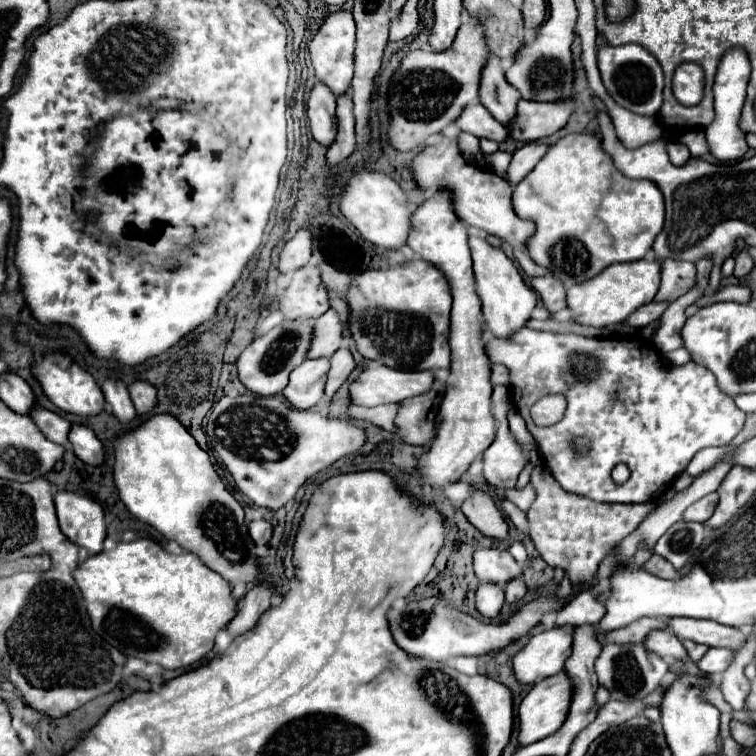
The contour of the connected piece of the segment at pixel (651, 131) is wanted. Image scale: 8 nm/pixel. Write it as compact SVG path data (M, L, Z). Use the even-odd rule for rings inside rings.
M599 85L599 87L593 87L595 95L599 95L607 109L609 109L609 115L611 115L611 121L615 125L615 131L619 135L619 139L623 141L625 147L639 147L643 143L649 143L653 139L657 139L663 129L661 125L657 125L655 117L639 117L635 113L629 113L629 111L623 111L619 105L615 105L611 101L611 97L607 95L607 91Z

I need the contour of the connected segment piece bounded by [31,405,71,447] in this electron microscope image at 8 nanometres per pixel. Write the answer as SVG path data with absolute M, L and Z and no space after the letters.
M37 405L31 413L31 419L35 421L35 425L41 429L41 433L49 439L55 441L63 447L69 445L69 431L71 431L71 423L65 421L61 415L43 409L41 405Z

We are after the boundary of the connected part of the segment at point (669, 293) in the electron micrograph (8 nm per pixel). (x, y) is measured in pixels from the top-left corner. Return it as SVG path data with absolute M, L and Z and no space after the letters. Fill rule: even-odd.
M665 259L661 273L661 289L655 299L675 301L677 297L689 293L697 285L695 265L679 259Z

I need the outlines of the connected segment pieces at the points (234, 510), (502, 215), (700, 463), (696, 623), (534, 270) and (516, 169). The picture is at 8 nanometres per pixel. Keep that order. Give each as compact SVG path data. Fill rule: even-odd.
M153 415L141 427L115 439L113 477L121 501L139 521L195 553L231 585L255 583L261 575L251 551L255 545L243 521L243 507L225 489L209 455L175 417Z
M445 137L437 145L425 147L421 153L417 153L417 157L413 157L411 169L413 169L417 185L425 191L429 191L429 189L435 191L441 185L449 185L449 189L453 189L453 193L455 193L453 205L457 209L457 215L467 225L483 229L485 233L495 235L513 247L521 245L523 249L527 249L529 239L535 233L535 223L531 219L521 219L513 213L513 205L511 205L513 187L503 177L499 177L491 171L477 169L475 165L469 165L469 161L465 161L461 157L455 139Z
M709 447L709 449L701 449L701 451L697 451L695 457L691 459L691 463L689 463L689 467L687 467L687 473L689 473L691 477L695 477L695 475L703 473L705 469L713 467L713 465L715 465L723 455L727 455L727 453L729 453L727 447Z
M669 617L663 621L667 629L671 629L679 639L691 639L695 643L705 643L709 647L729 645L731 649L739 649L747 639L745 633L741 633L739 629L717 625L715 621L689 617Z
M515 251L515 259L517 259L517 263L521 265L521 269L525 271L525 275L529 275L529 277L539 277L539 275L547 275L547 273L549 273L545 267L537 265L537 263L529 257L529 253L525 253L525 251Z
M541 141L525 143L521 149L517 149L507 169L507 181L511 185L517 185L517 181L521 181L537 165L537 161L547 153L547 149L549 143L541 143Z

